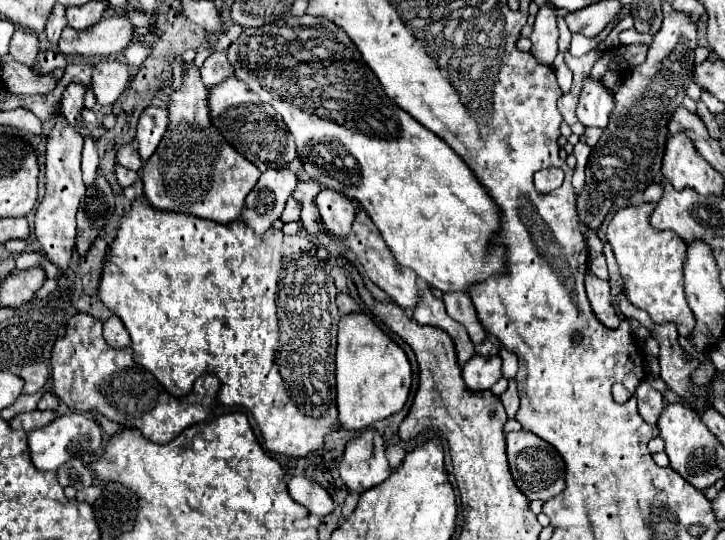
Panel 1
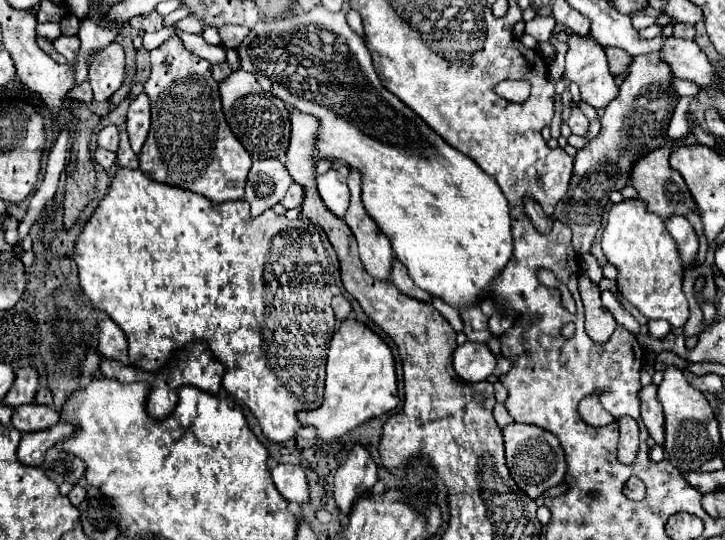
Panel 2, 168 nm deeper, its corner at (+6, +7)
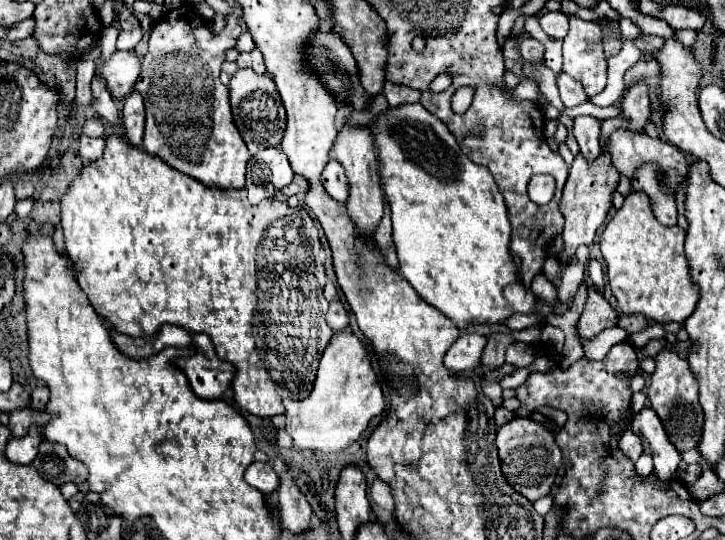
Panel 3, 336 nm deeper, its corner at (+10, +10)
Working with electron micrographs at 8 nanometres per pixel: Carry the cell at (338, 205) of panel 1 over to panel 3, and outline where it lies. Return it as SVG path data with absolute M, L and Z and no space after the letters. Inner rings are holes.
M330 160L322 172L322 186L328 192L330 198L344 202L348 196L348 182L346 182L346 174L344 168L340 166L338 160Z

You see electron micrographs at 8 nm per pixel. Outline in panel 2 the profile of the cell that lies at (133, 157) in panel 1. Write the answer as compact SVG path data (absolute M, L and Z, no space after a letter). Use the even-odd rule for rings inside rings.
M106 125L98 133L98 147L108 149L108 151L116 151L118 149L118 127L116 125Z

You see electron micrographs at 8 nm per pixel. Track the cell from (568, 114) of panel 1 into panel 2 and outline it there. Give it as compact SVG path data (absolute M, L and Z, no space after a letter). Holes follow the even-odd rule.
M572 109L572 111L570 111L568 125L570 125L570 129L572 129L574 135L584 137L584 135L588 133L588 119L586 119L586 115L584 115L582 111L578 111L578 109Z

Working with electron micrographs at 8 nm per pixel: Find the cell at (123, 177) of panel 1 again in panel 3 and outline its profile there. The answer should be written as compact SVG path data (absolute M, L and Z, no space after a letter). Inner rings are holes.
M80 136L80 150L78 150L78 154L80 154L80 158L84 160L84 162L92 162L92 160L98 160L98 158L102 158L102 154L104 154L104 146L106 146L106 140L104 138L88 138L88 136Z

